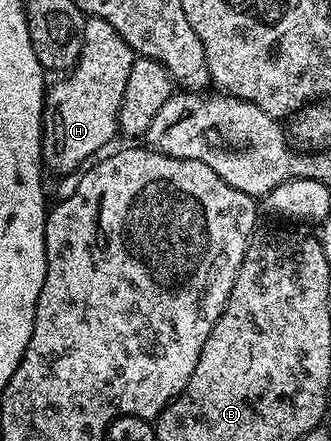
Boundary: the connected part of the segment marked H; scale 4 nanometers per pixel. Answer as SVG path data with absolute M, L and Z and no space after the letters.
M86 18L79 62L43 98L43 163L50 172L71 173L78 165L86 166L117 137L121 99L135 58L125 39L105 19Z

